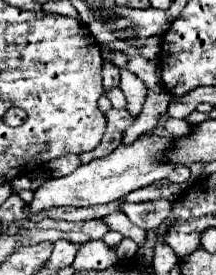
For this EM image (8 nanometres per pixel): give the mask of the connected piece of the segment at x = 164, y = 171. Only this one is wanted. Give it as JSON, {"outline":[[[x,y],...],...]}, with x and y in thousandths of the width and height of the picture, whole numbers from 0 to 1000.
{"outline":[[[653,491],[606,527],[551,527],[514,564],[486,564],[468,578],[431,578],[403,600],[366,600],[338,629],[273,644],[273,651],[218,651],[171,695],[153,731],[134,738],[144,767],[199,767],[264,745],[347,745],[347,753],[421,753],[468,738],[514,738],[542,724],[569,724],[597,695],[625,695],[644,680],[708,673],[745,651],[764,651],[819,593],[792,593],[782,556],[810,535],[810,505],[736,498],[736,491]]]}

